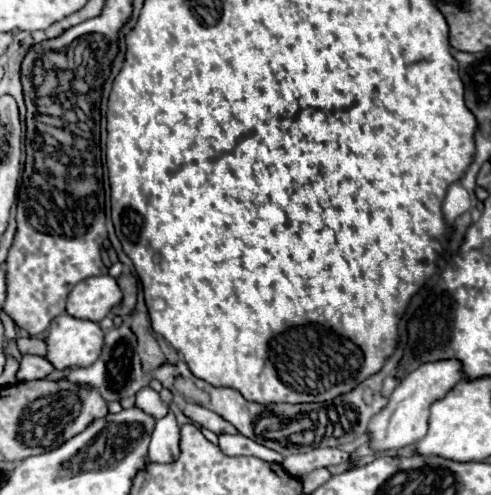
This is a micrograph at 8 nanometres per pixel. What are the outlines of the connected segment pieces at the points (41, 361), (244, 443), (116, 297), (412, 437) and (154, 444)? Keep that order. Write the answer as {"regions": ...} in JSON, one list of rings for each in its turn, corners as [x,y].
{"regions":[[[[26,354],[20,360],[20,370],[18,370],[18,380],[26,382],[26,380],[40,380],[46,374],[50,374],[54,368],[52,364],[44,358],[44,356],[34,356],[34,354]]],[[[222,434],[218,446],[226,456],[256,456],[266,462],[282,462],[282,456],[278,452],[260,446],[242,434]]],[[[106,274],[88,278],[78,282],[68,294],[66,314],[80,320],[100,322],[108,316],[108,310],[112,310],[120,300],[122,292],[112,276]]],[[[436,360],[436,364],[422,364],[410,372],[390,394],[390,400],[384,410],[380,410],[370,422],[370,444],[376,450],[398,450],[402,446],[422,440],[428,432],[428,412],[430,406],[444,398],[446,392],[462,380],[460,360]]],[[[172,410],[160,420],[156,420],[156,428],[152,432],[152,440],[148,446],[148,460],[150,462],[172,462],[178,458],[178,442],[180,442],[180,428],[176,424],[176,416]]]]}

